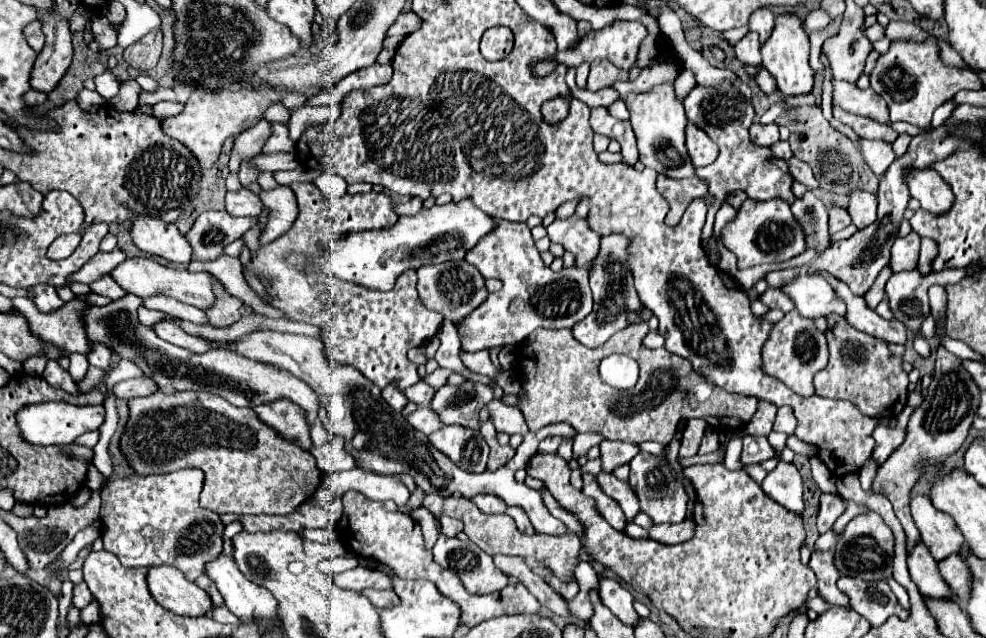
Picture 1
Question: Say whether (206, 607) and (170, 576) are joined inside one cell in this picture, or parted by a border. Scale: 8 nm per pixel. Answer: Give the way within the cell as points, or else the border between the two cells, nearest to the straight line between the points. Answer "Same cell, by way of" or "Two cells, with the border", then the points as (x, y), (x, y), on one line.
Same cell, by way of (190, 589)

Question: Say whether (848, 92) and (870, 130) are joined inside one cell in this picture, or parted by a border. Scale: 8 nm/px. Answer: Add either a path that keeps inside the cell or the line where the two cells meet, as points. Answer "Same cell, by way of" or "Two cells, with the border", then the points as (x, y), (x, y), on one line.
Two cells, with the border (833, 106), (841, 107), (844, 111), (854, 115), (869, 117), (875, 122), (890, 125)

